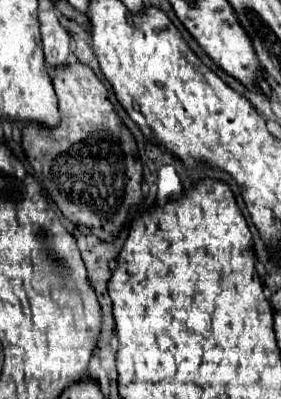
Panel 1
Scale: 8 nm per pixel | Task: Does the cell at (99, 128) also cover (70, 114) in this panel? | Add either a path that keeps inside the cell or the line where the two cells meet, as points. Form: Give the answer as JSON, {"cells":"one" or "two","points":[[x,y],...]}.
{"cells":"one","points":[[87,115]]}

